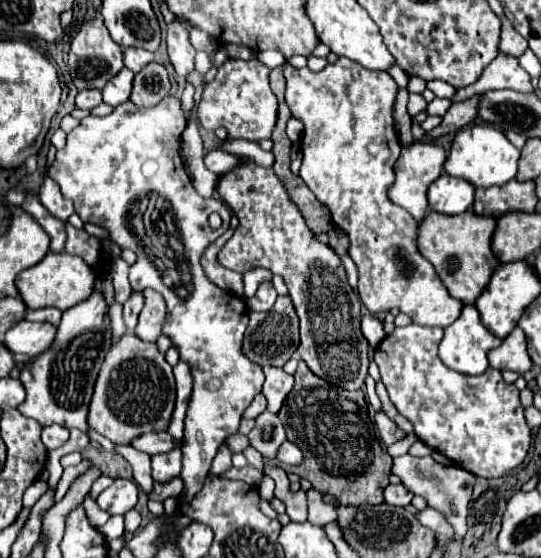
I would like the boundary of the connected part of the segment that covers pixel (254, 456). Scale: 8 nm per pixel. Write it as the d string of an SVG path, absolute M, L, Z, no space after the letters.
M249 446L243 452L244 456L248 460L248 463L253 467L263 470L264 469L264 462L261 454L253 447Z

